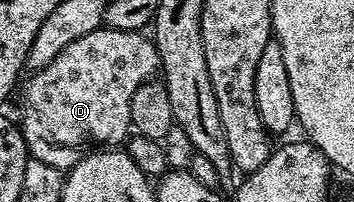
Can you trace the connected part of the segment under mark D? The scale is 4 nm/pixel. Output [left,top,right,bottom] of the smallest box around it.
[18,27,160,172]

